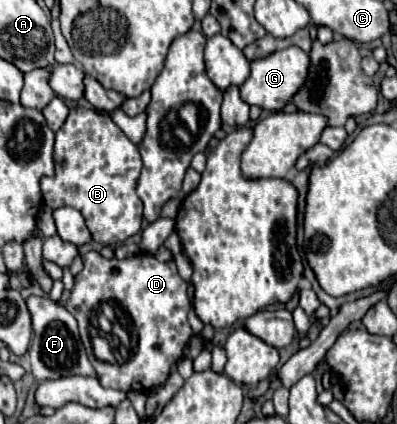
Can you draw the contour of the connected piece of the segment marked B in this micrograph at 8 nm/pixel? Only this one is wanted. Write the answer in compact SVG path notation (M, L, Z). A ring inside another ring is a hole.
M70 108L64 126L56 132L54 176L40 180L44 204L50 208L72 206L82 212L92 240L104 246L116 246L140 232L142 202L136 194L142 158L136 144L110 120L98 116L92 108Z

